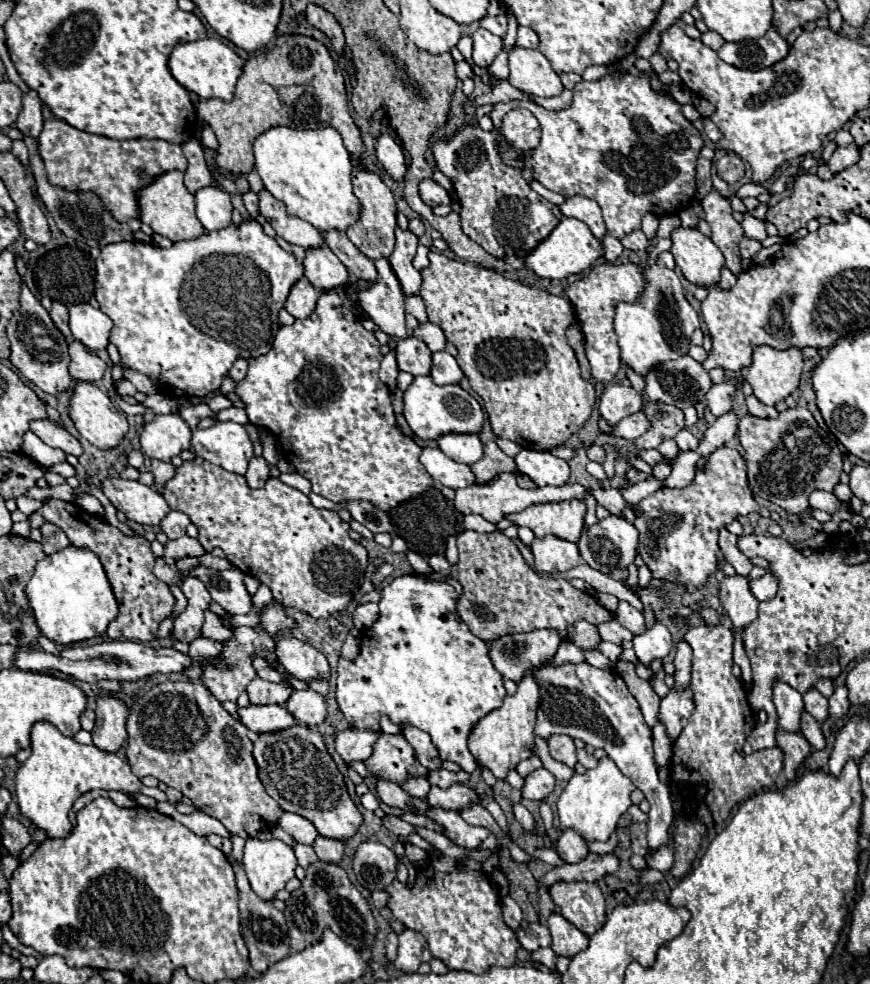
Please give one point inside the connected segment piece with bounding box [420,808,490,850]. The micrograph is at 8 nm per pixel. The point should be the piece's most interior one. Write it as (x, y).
(453, 827)

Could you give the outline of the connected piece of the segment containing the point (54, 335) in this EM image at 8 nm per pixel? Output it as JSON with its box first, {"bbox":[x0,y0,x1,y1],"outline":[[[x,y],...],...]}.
{"bbox":[6,282,70,394],"outline":[[[22,282],[22,290],[20,290],[20,308],[14,312],[14,316],[10,318],[10,324],[6,326],[8,332],[8,340],[10,340],[10,362],[32,382],[36,384],[42,392],[48,394],[58,394],[70,388],[70,374],[68,374],[68,364],[70,364],[70,356],[68,356],[68,344],[62,336],[62,332],[56,328],[56,324],[52,322],[48,310],[40,304],[40,300],[30,292],[30,288],[26,286],[26,282]]]}

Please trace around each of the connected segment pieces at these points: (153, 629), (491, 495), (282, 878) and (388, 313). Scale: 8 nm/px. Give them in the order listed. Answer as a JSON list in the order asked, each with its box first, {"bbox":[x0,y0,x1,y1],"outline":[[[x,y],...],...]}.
[{"bbox":[38,498,176,642],"outline":[[[50,498],[50,500],[44,500],[38,512],[44,516],[44,520],[60,526],[70,538],[70,544],[80,548],[90,548],[100,556],[120,608],[120,614],[116,616],[114,622],[110,622],[106,634],[114,640],[120,640],[120,638],[136,640],[136,642],[154,640],[158,634],[160,622],[172,614],[176,598],[172,596],[168,584],[158,580],[152,572],[156,558],[150,550],[150,542],[144,536],[126,536],[106,520],[98,516],[90,516],[88,512],[84,512],[80,506],[72,502]]]},{"bbox":[454,474,586,522],"outline":[[[502,474],[498,476],[498,480],[490,482],[490,484],[474,484],[462,490],[456,490],[456,498],[454,498],[454,506],[458,512],[462,514],[480,514],[482,518],[486,518],[488,522],[500,522],[502,514],[508,512],[520,512],[524,508],[528,508],[532,502],[562,502],[562,500],[572,500],[578,498],[582,500],[586,494],[586,488],[582,484],[564,484],[560,488],[536,488],[536,490],[524,490],[516,484],[516,476],[514,474]]]},{"bbox":[242,838,296,900],"outline":[[[250,838],[244,846],[242,866],[252,884],[252,890],[260,898],[272,900],[274,894],[282,890],[290,878],[294,878],[296,856],[292,846],[278,838]]]},{"bbox":[358,258,408,350],"outline":[[[386,258],[374,260],[374,266],[378,278],[358,294],[358,304],[380,326],[380,330],[394,336],[390,342],[390,348],[394,350],[396,340],[408,336],[404,320],[404,292]]]}]

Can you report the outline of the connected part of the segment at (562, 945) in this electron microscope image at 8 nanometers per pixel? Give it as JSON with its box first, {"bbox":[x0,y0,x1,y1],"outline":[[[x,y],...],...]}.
{"bbox":[548,914,588,956],"outline":[[[552,914],[548,918],[548,928],[552,934],[552,950],[558,956],[576,956],[588,948],[588,936],[570,924],[562,914]]]}

